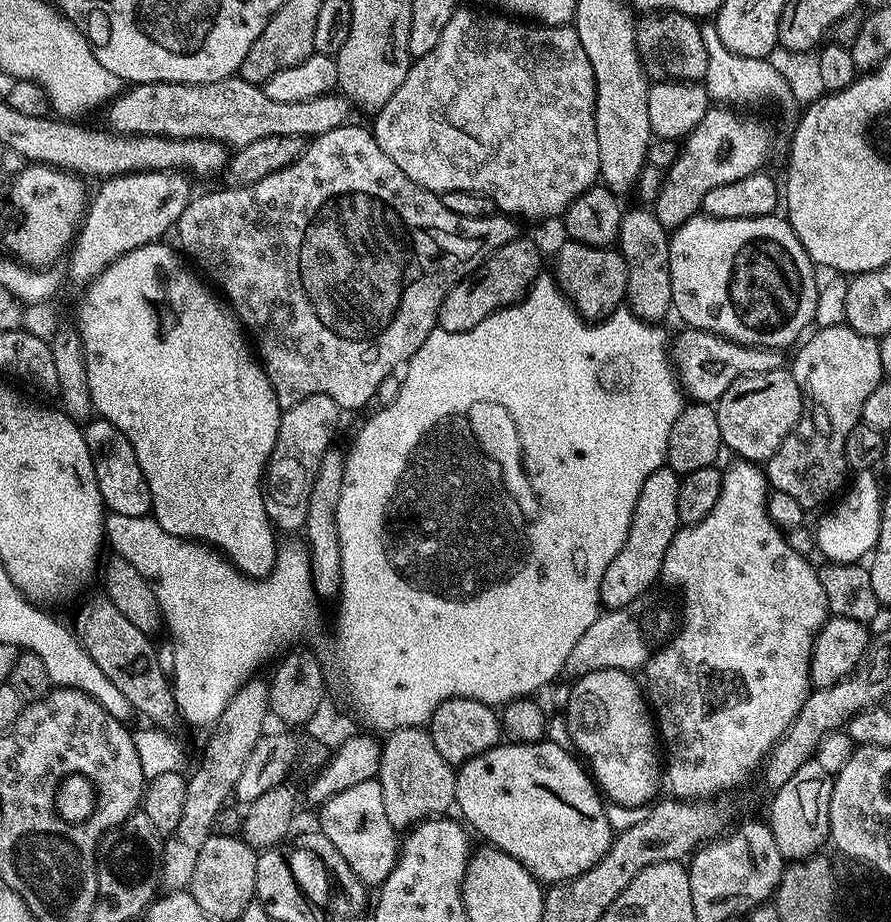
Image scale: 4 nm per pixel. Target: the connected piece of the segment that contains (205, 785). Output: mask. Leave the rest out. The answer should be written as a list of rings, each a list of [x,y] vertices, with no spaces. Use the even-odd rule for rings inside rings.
[[[262,678],[247,680],[236,691],[234,698],[222,710],[211,729],[212,737],[204,748],[204,757],[200,765],[187,777],[186,803],[182,809],[182,818],[172,832],[167,833],[164,840],[164,865],[162,866],[162,884],[168,892],[179,892],[187,889],[194,878],[194,866],[198,862],[198,854],[206,838],[214,835],[212,827],[214,818],[218,818],[218,810],[222,810],[235,793],[238,777],[242,775],[242,766],[246,766],[246,758],[254,746],[266,735],[264,723],[270,720],[268,706],[268,680]]]

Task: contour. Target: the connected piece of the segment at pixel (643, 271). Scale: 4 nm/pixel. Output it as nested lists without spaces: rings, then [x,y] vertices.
[[[629,207],[625,211],[616,239],[618,250],[626,262],[626,307],[635,316],[649,322],[660,322],[663,321],[662,318],[667,312],[673,311],[672,291],[670,290],[670,246],[668,245],[670,232],[662,226],[662,222],[658,222],[656,213],[651,207],[635,207],[632,209]]]

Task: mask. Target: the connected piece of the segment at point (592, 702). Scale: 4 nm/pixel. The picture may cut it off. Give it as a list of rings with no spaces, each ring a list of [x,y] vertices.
[[[598,669],[579,677],[568,696],[566,719],[572,748],[586,761],[586,767],[601,793],[611,803],[642,808],[649,805],[657,797],[656,791],[662,788],[662,756],[658,751],[658,729],[653,713],[642,691],[641,681],[635,678],[632,672],[622,669]]]

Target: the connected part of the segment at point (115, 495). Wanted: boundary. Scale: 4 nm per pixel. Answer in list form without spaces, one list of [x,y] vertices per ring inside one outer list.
[[[103,418],[89,419],[83,429],[86,446],[94,462],[94,478],[98,478],[98,490],[104,499],[105,509],[127,516],[149,515],[152,510],[150,486],[146,486],[142,466],[138,466],[138,458],[134,458],[134,446],[130,446],[126,434]]]

